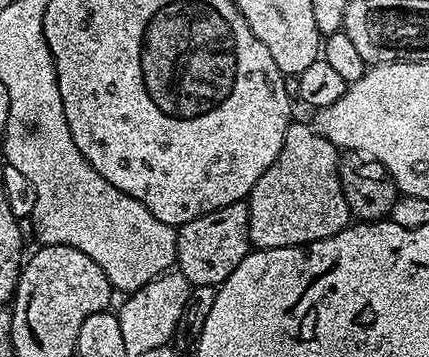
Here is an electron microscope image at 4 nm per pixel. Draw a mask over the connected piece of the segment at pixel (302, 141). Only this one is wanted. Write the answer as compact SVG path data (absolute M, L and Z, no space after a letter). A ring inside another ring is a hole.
M311 124L288 126L278 159L254 183L248 203L248 240L252 249L308 245L338 235L353 220L340 182L341 150Z

